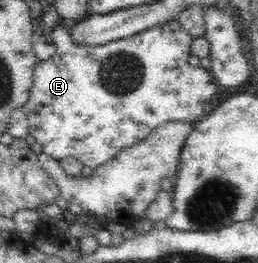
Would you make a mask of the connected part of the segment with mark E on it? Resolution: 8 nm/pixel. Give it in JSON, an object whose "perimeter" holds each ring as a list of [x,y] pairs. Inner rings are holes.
{"perimeter":[[[59,17],[56,26],[50,29],[56,54],[49,60],[38,60],[36,63],[30,99],[23,107],[29,121],[30,136],[42,146],[44,154],[56,160],[73,157],[83,166],[100,166],[121,148],[144,140],[160,124],[195,124],[206,116],[212,96],[220,91],[208,70],[188,63],[193,36],[188,34],[178,19],[102,45],[77,44],[70,37],[70,28],[62,24],[62,17]]]}

